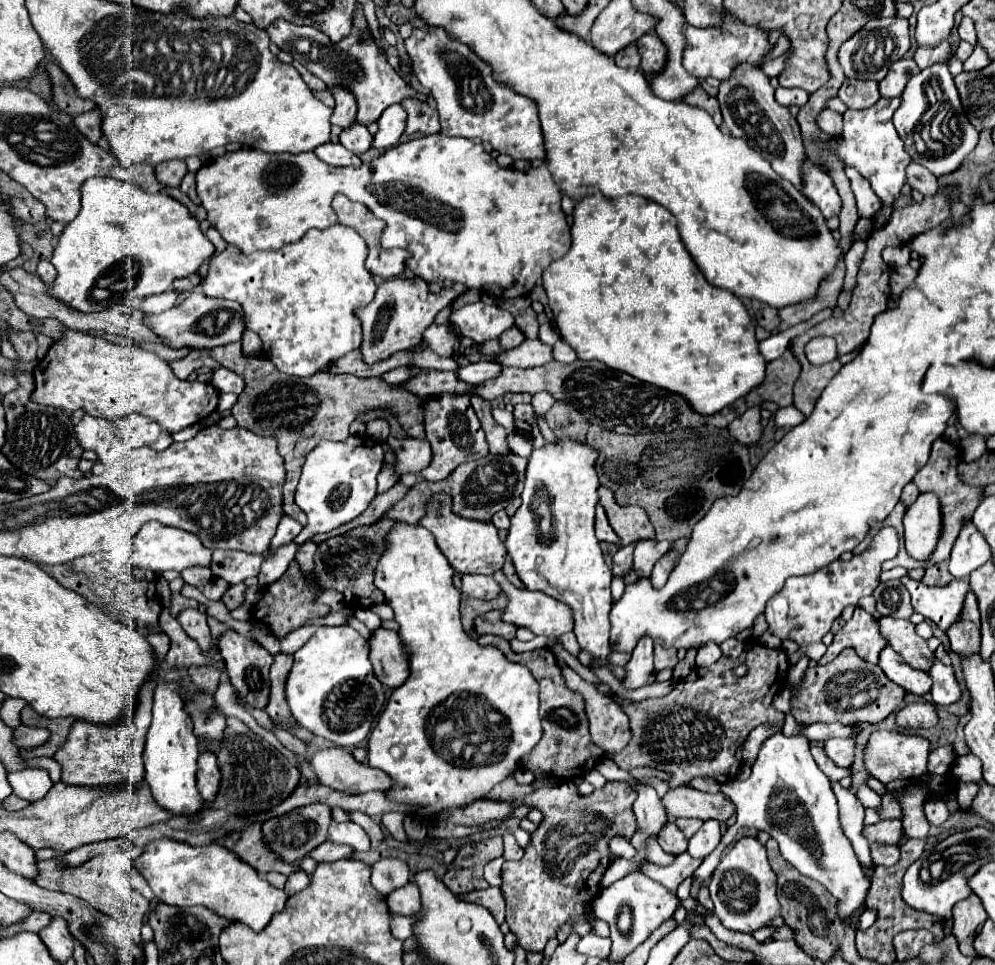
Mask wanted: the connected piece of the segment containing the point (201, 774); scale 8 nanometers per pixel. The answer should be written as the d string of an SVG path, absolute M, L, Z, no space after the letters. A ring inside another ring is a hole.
M201 752L199 756L199 772L197 772L197 788L201 796L209 802L215 800L221 786L221 770L217 758L209 752Z

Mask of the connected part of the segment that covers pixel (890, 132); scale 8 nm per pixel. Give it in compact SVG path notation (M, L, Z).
M881 98L875 106L867 110L847 110L843 114L843 134L831 138L831 146L839 154L839 160L859 170L871 182L873 192L879 196L883 204L893 204L893 200L899 196L901 186L905 184L905 168L911 162L893 126L893 114L899 108L899 104L901 98Z

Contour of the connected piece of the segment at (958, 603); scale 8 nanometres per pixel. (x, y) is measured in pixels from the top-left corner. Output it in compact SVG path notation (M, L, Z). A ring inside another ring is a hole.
M903 576L901 582L911 594L915 612L933 620L943 632L947 632L959 620L963 602L971 592L967 580L953 580L943 588L925 586L923 582L911 580L909 576Z

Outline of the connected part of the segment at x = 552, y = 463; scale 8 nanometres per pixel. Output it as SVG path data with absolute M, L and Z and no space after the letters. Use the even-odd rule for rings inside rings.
M573 438L555 440L555 442L545 444L543 448L535 448L527 464L527 480L525 480L525 488L521 494L523 504L511 516L509 536L505 540L507 552L515 564L519 578L527 586L527 590L539 590L539 592L553 596L559 602L565 602L571 608L573 618L583 620L583 628L573 628L573 632L577 636L581 650L587 650L597 658L597 662L591 664L591 668L605 666L605 658L611 652L609 612L613 606L613 598L609 590L611 570L603 560L603 552L599 548L599 540L595 538L595 526L593 526L595 506L599 500L597 488L601 486L597 472L595 472L597 456L599 456L597 448L585 442L573 440Z

